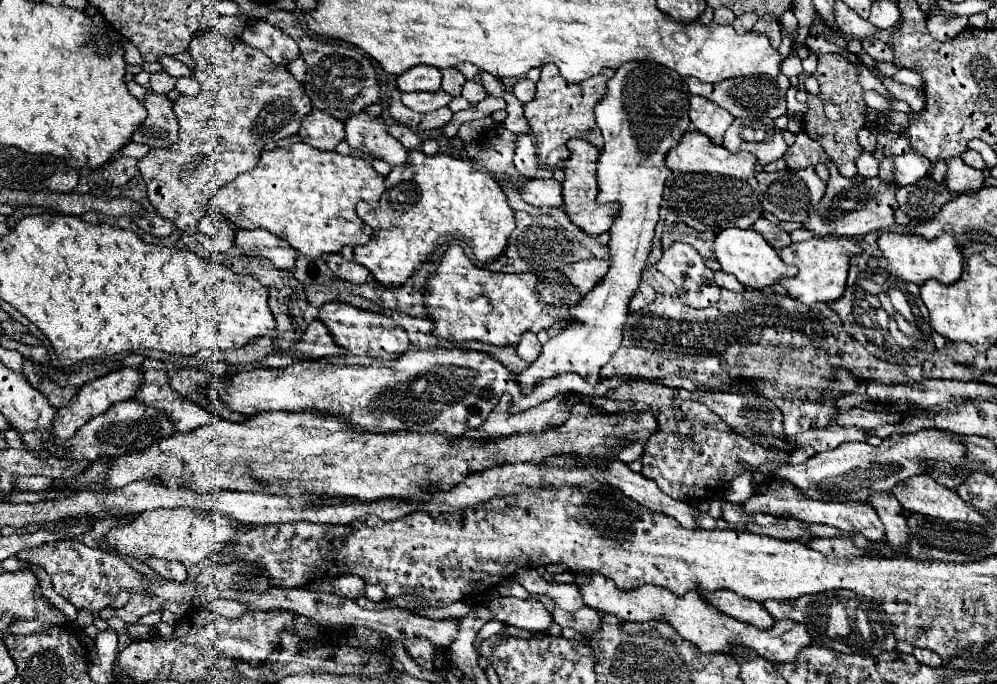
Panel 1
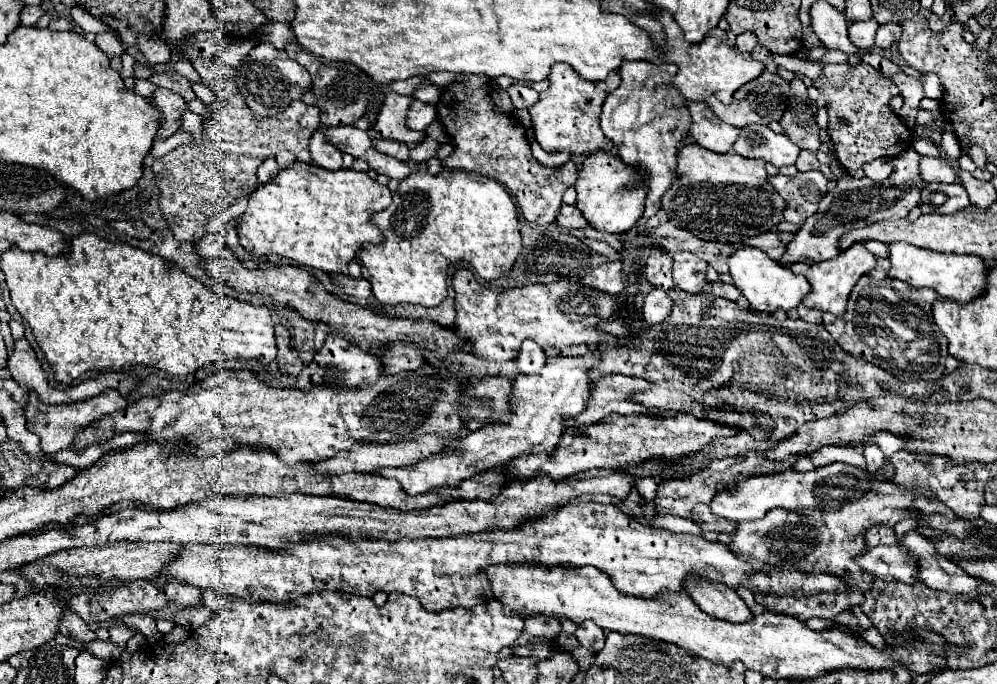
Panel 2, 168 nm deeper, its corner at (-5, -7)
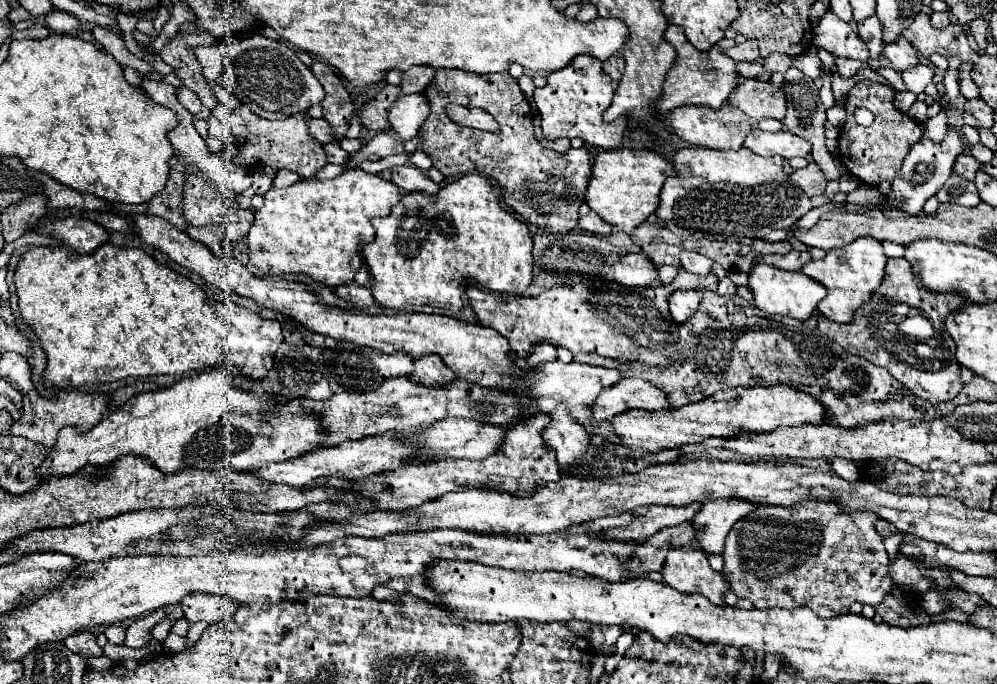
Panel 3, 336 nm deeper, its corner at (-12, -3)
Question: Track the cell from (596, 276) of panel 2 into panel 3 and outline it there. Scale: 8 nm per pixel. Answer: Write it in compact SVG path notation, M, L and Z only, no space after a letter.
M627 254L611 266L615 282L623 286L649 286L657 278L657 266L645 254Z

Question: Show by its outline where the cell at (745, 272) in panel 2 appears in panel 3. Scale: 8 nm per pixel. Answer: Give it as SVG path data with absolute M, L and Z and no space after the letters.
M755 262L751 272L749 272L749 288L755 298L755 306L763 310L765 314L781 314L781 316L791 316L795 320L807 320L813 310L817 308L819 300L825 298L827 290L815 282L813 278L801 274L801 272L787 272L779 270L777 266Z

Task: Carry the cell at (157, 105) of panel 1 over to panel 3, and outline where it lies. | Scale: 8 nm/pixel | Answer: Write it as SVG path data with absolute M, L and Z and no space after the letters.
M181 86L181 88L177 88L177 100L195 116L195 118L203 118L203 120L207 120L209 118L209 110L199 102L199 98L191 92L191 90L187 90L185 86Z

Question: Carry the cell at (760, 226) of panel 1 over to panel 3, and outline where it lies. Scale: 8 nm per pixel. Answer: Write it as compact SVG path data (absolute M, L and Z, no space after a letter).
M755 238L751 242L751 248L757 254L787 254L791 250L791 244L787 240L783 240L783 242L767 242L767 240Z

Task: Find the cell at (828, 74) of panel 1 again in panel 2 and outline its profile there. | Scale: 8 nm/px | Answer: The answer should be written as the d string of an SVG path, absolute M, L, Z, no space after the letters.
M862 62L856 68L848 64L826 64L822 78L818 78L814 86L826 96L826 110L830 116L828 134L834 144L836 160L850 176L864 178L862 166L866 162L876 158L896 158L912 146L912 132L890 108L890 100L900 94L898 88L882 78L870 64Z

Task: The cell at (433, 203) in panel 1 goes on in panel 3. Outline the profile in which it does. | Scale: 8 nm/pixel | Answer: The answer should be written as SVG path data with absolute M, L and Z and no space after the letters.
M479 172L465 174L465 176L461 176L459 180L449 182L449 184L443 186L437 194L419 194L419 192L415 192L415 194L405 194L405 196L399 200L399 204L395 204L395 206L391 208L391 214L389 214L389 216L385 216L385 218L373 218L371 222L373 222L373 226L375 226L375 230L377 230L377 236L375 236L375 240L373 240L371 244L365 244L365 246L363 246L361 254L363 254L363 262L367 264L367 268L369 268L369 272L371 272L371 294L373 294L373 298L375 298L381 306L397 308L397 310L403 308L400 311L409 308L409 312L414 306L431 306L435 308L445 308L445 306L449 306L451 310L457 312L457 310L461 308L461 304L449 304L449 302L461 302L461 300L459 300L459 298L461 298L459 282L463 282L465 278L473 278L473 280L477 280L481 286L487 286L487 288L491 288L491 290L495 290L495 292L511 292L511 294L523 294L525 288L527 288L529 282L531 282L531 270L533 270L531 246L533 246L533 242L531 242L529 228L527 228L527 224L525 224L523 220L519 220L515 214L511 214L511 212L507 212L503 206L499 206L497 190L495 190L493 184L489 182L489 178L483 176L483 174L479 174Z

